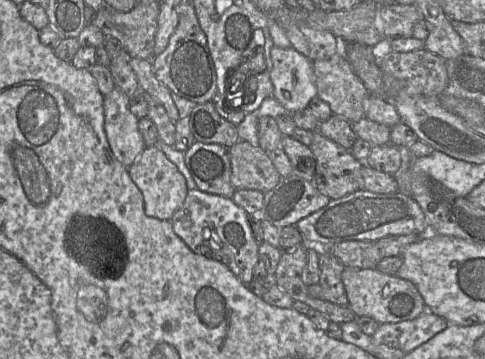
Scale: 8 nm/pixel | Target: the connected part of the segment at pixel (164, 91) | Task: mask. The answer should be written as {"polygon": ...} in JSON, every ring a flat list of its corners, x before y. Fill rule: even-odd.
{"polygon":[[131,58,130,65,136,74,140,90,155,98,164,107,171,121,176,123,180,116,172,100,172,92,157,80,153,73,151,61]]}

